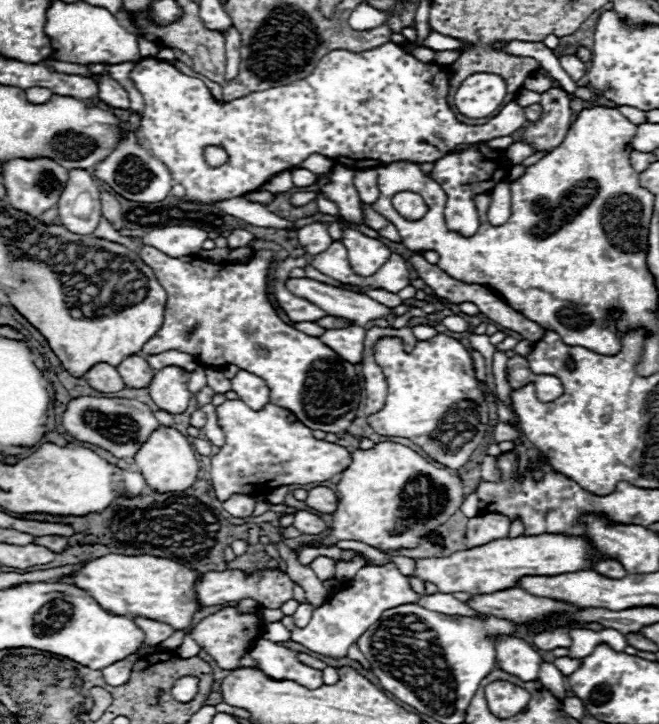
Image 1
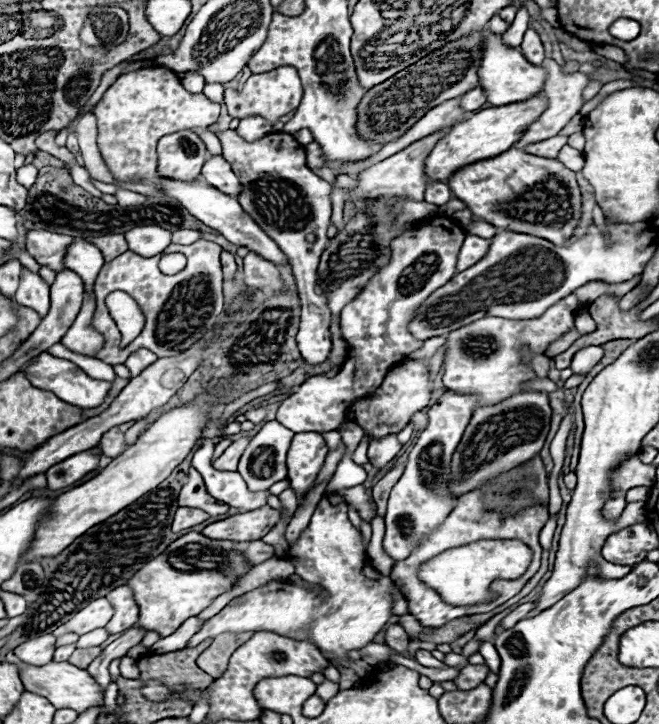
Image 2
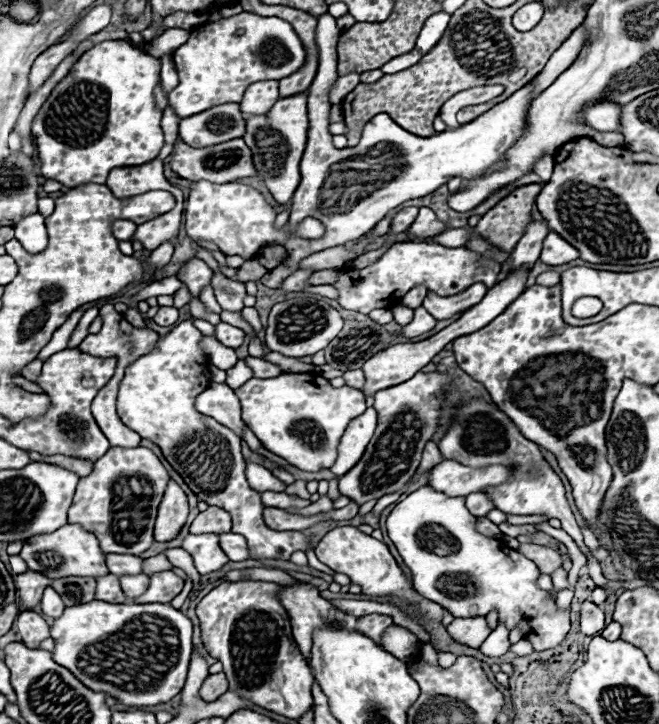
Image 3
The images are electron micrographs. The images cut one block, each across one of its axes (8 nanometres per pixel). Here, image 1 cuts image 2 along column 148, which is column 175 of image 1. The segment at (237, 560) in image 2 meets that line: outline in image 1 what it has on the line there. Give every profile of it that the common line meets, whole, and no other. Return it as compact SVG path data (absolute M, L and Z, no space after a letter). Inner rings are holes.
M108 554L88 562L70 582L90 592L104 610L124 616L144 616L170 624L174 630L184 630L192 624L192 616L200 610L194 584L202 572L190 570L170 558L154 558L152 554L124 556Z

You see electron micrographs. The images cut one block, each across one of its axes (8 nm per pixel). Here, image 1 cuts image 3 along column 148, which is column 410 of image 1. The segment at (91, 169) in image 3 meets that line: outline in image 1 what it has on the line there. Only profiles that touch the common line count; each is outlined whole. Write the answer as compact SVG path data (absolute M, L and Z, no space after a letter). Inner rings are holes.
M394 42L358 54L334 50L318 62L308 78L286 86L268 88L264 92L252 92L230 102L218 102L202 80L190 78L176 70L170 62L156 58L142 58L136 62L130 78L144 96L146 110L140 132L150 152L158 156L172 172L172 178L186 188L186 200L196 200L200 204L220 202L258 190L272 174L298 166L310 154L322 154L336 160L336 164L356 170L402 160L416 164L436 162L458 144L474 144L498 136L510 136L510 132L516 132L526 124L524 108L520 108L516 102L506 104L500 110L500 116L482 126L458 122L446 104L446 70L438 64L422 64ZM208 144L222 144L224 150L230 152L230 162L220 168L210 168L202 156L202 148Z

